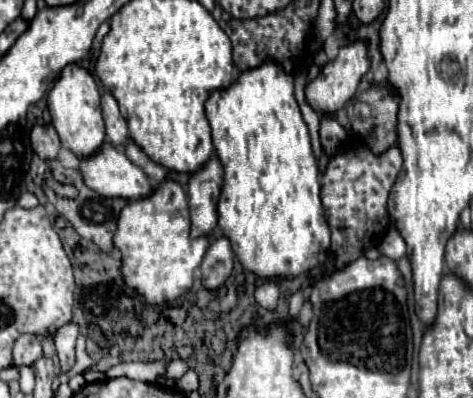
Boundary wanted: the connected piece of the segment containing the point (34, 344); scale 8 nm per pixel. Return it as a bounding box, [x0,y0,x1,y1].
[13,333,41,365]

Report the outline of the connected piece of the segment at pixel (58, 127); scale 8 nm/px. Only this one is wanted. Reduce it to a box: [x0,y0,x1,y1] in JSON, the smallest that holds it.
[47,65,105,159]

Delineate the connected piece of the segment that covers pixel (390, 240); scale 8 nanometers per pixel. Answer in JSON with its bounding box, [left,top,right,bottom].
[377,225,405,261]

